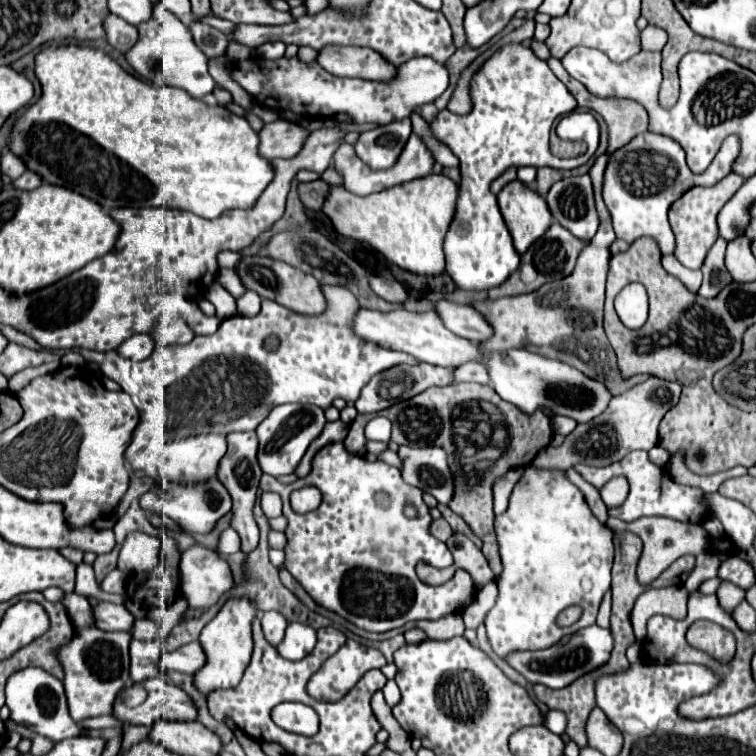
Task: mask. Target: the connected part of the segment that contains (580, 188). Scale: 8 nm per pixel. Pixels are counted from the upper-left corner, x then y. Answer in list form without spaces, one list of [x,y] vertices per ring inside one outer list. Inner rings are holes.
[[[590,176],[562,178],[556,182],[546,202],[552,216],[580,240],[590,240],[598,230],[598,214],[594,206],[594,192]]]

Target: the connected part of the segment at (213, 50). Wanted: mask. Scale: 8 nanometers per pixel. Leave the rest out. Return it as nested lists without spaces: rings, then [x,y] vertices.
[[[190,22],[190,32],[194,36],[194,42],[196,46],[208,56],[208,58],[220,58],[226,54],[226,48],[228,48],[228,42],[226,42],[226,36],[208,26],[208,24],[202,24],[202,22]]]

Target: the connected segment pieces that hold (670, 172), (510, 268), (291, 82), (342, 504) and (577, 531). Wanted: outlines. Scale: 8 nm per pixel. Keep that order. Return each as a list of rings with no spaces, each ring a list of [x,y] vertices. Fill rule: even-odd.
[[[642,132],[632,138],[626,146],[618,148],[610,156],[604,174],[604,202],[610,210],[616,236],[626,240],[628,244],[632,244],[640,236],[652,236],[656,238],[662,254],[674,254],[676,238],[666,218],[670,204],[694,186],[712,186],[726,178],[732,172],[738,154],[740,138],[732,134],[722,142],[722,148],[710,168],[704,174],[696,176],[690,172],[690,168],[686,168],[684,150],[676,140],[654,132]]]
[[[522,44],[502,46],[474,74],[470,94],[474,104],[470,114],[458,116],[450,110],[442,110],[430,122],[430,132],[458,156],[462,172],[456,216],[444,240],[446,272],[460,290],[480,292],[504,284],[504,280],[508,280],[508,276],[520,266],[520,256],[512,244],[512,236],[504,224],[498,202],[490,192],[492,180],[512,166],[550,166],[572,170],[586,164],[596,148],[588,148],[584,156],[568,160],[556,158],[550,152],[548,136],[552,122],[560,114],[572,112],[576,108],[576,100],[552,74],[550,66]]]
[[[266,58],[242,60],[232,68],[232,78],[260,102],[262,106],[276,110],[294,110],[300,116],[324,116],[332,118],[336,114],[350,114],[356,124],[388,124],[394,120],[404,120],[412,110],[426,102],[434,102],[448,88],[448,66],[436,62],[434,58],[412,58],[398,66],[398,76],[392,82],[372,82],[358,78],[336,78],[324,68],[314,64],[304,64],[298,58],[280,58],[276,62]]]
[[[334,442],[324,446],[316,454],[312,462],[312,472],[306,478],[296,480],[294,484],[282,484],[272,476],[262,474],[260,490],[278,492],[282,498],[284,516],[288,518],[288,528],[286,528],[288,546],[284,550],[288,572],[304,586],[304,590],[320,606],[340,614],[358,628],[368,632],[388,632],[412,620],[438,620],[450,612],[458,612],[460,606],[470,604],[474,600],[474,582],[466,570],[456,570],[452,580],[448,580],[442,586],[428,586],[420,582],[420,578],[416,576],[418,562],[426,562],[430,566],[440,566],[440,568],[452,566],[454,562],[446,544],[430,534],[432,516],[430,508],[422,500],[422,490],[406,484],[398,468],[388,466],[382,460],[368,462],[362,456],[350,454],[342,442]],[[304,486],[316,486],[322,492],[322,504],[308,514],[296,514],[290,508],[290,494]],[[376,494],[386,494],[388,506],[380,506],[376,502]],[[404,500],[410,500],[418,508],[416,520],[408,520],[404,516],[402,512]]]
[[[526,466],[524,476],[520,478],[520,482],[516,484],[510,496],[508,510],[496,516],[494,528],[496,528],[496,540],[498,540],[504,572],[496,578],[498,600],[494,608],[486,614],[484,626],[486,626],[488,642],[500,658],[506,658],[508,654],[520,650],[548,648],[556,644],[560,638],[574,634],[580,628],[596,624],[596,614],[602,596],[610,590],[610,578],[612,578],[610,572],[612,572],[612,558],[614,558],[612,530],[594,518],[588,504],[584,502],[584,496],[580,494],[580,490],[576,490],[574,484],[570,484],[564,478],[564,472],[554,474],[554,472]],[[572,604],[584,608],[580,622],[572,624],[570,628],[558,628],[556,616]]]

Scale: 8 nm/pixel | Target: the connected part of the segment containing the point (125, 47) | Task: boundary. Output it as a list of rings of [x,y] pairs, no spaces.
[[[110,14],[104,20],[104,28],[106,28],[106,40],[108,40],[108,44],[112,44],[122,54],[128,52],[136,44],[138,28],[132,26],[132,24],[128,24],[128,22],[124,22],[122,18]]]

